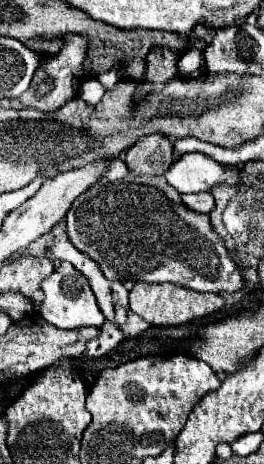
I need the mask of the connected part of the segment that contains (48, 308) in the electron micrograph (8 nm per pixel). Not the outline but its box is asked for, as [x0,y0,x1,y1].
[37,261,105,329]

